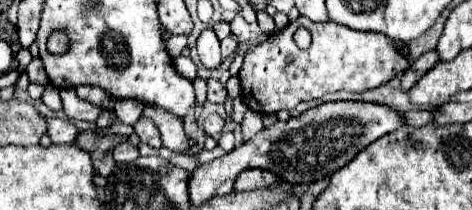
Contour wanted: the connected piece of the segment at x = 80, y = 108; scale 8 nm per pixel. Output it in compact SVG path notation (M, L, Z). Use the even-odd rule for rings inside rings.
M63 88L63 90L61 90L61 100L63 100L63 106L65 106L67 116L73 118L73 120L95 122L95 120L99 118L99 114L101 114L101 108L97 108L95 104L77 100L73 88Z

